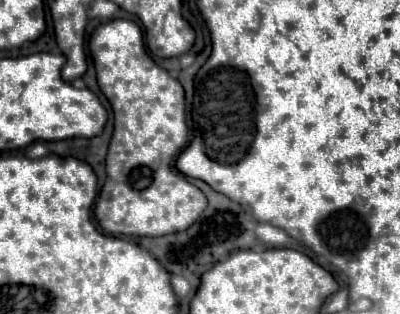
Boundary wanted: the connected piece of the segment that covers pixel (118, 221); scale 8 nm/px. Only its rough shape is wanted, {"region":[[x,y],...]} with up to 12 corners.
{"region":[[133,20],[95,28],[113,106],[109,234],[187,230],[205,194],[175,168],[185,90]]}

